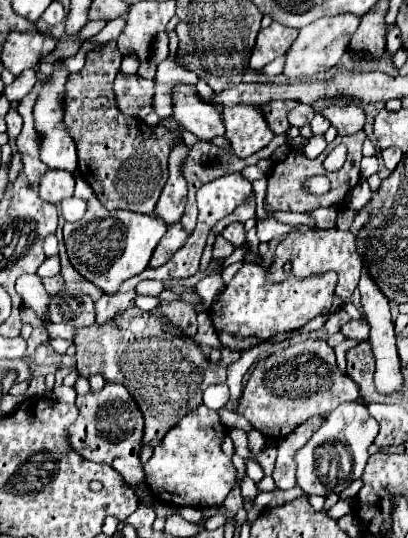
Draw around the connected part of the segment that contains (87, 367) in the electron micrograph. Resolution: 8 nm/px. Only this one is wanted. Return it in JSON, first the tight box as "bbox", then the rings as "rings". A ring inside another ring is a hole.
{"bbox":[74,300,240,446],"rings":[[[170,300],[170,302],[160,302],[158,310],[144,312],[136,306],[118,312],[110,322],[104,322],[102,326],[92,324],[88,328],[78,328],[74,336],[74,346],[76,346],[76,368],[78,372],[84,374],[102,374],[106,382],[122,384],[130,390],[132,398],[138,402],[138,408],[142,408],[144,414],[144,438],[142,446],[158,446],[162,438],[166,436],[168,430],[172,430],[186,414],[196,410],[202,404],[202,390],[206,390],[212,384],[226,384],[227,367],[232,362],[240,358],[240,352],[232,351],[225,347],[221,362],[212,364],[200,350],[198,342],[186,340],[196,336],[196,312],[194,306],[186,300]],[[166,324],[172,324],[174,328],[180,328],[180,334],[170,334],[166,332]]]}

